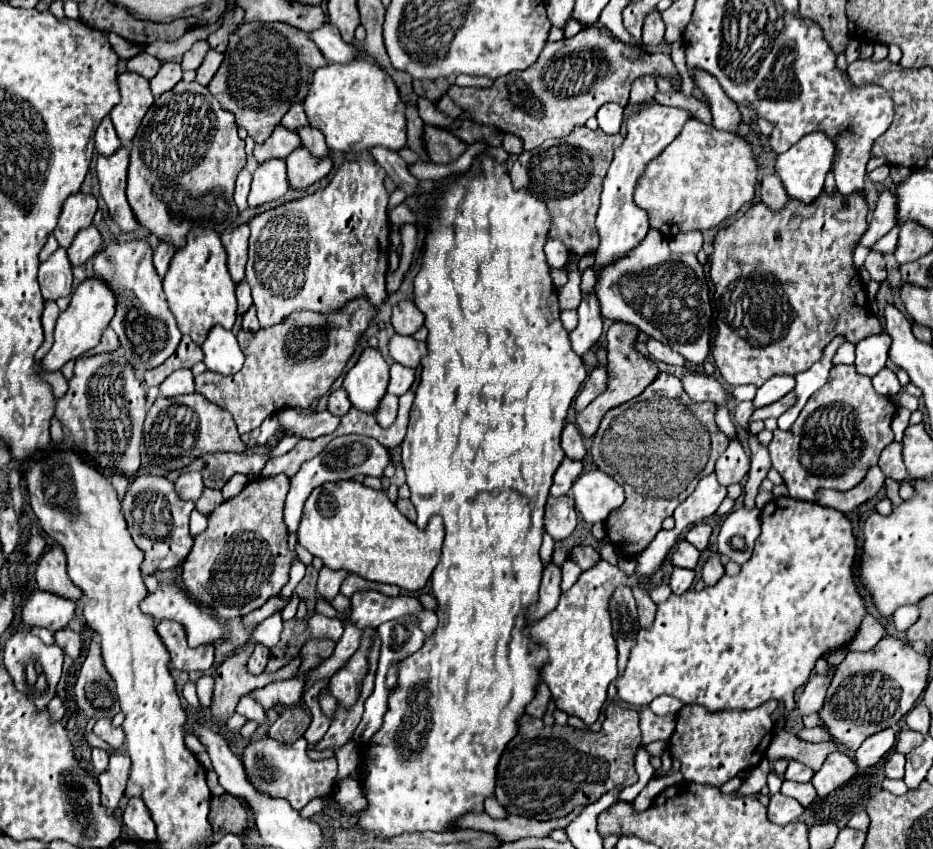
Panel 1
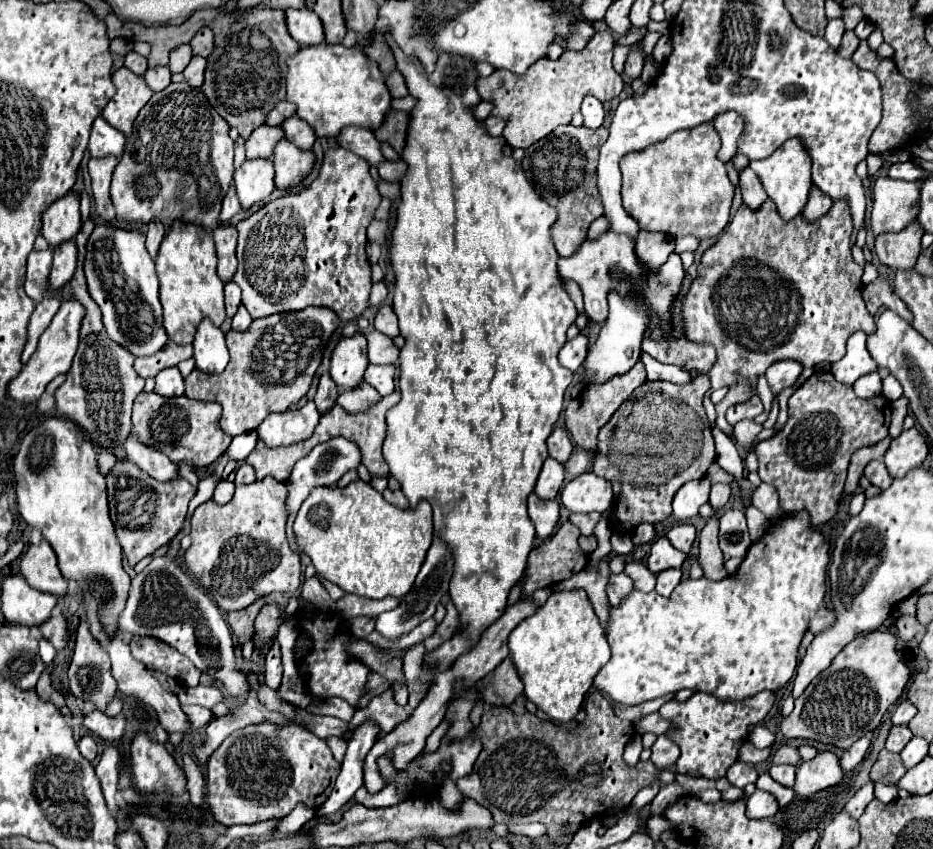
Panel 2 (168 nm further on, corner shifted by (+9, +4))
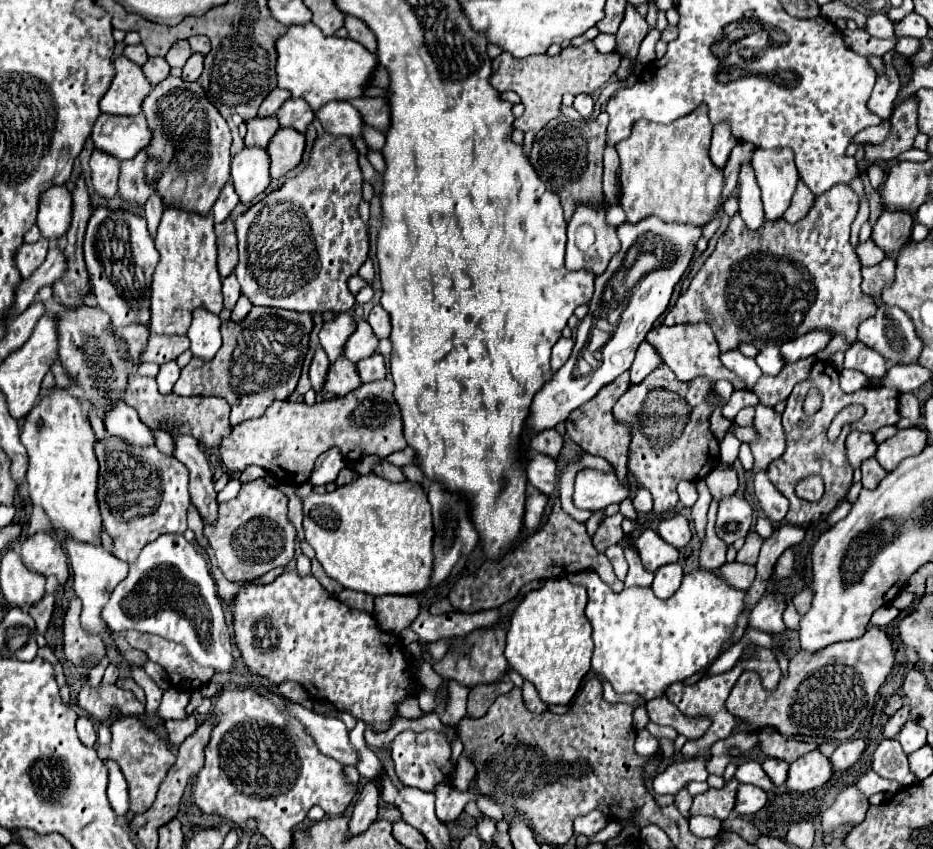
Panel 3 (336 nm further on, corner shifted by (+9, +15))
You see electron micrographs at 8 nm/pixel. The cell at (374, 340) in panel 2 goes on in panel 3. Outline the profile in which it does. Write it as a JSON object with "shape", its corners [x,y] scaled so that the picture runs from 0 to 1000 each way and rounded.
{"shape":[[[385,377],[380,393],[370,405],[368,419],[374,422],[376,426],[385,426],[389,422],[400,419],[404,408],[406,408],[406,398],[398,391],[398,384],[393,382],[393,377]]]}

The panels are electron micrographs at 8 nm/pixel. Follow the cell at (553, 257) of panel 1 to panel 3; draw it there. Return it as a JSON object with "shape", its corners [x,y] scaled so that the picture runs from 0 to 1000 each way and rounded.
{"shape":[[[623,240],[621,247],[616,247],[610,269],[608,269],[608,302],[606,302],[606,313],[610,318],[631,318],[638,325],[644,325],[653,311],[653,306],[663,297],[666,287],[659,273],[659,266],[655,269],[648,261],[648,245],[631,245]]]}

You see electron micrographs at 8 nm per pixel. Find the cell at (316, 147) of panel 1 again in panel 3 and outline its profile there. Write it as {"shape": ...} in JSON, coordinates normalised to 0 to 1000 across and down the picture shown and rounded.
{"shape":[[[310,115],[297,132],[299,146],[314,151],[318,155],[327,155],[329,148],[338,141],[335,130],[331,127],[331,122],[325,115]]]}

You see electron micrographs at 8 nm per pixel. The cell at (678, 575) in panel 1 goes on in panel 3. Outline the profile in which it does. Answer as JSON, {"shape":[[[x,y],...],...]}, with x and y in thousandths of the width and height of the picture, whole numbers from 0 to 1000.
{"shape":[[[713,664],[702,674],[702,683],[698,688],[704,704],[717,704],[728,693],[732,681],[732,671],[728,664]]]}

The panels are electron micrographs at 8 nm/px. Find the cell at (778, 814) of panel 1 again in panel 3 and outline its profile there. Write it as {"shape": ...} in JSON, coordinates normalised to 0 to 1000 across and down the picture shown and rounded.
{"shape":[[[794,923],[792,933],[790,933],[790,947],[788,947],[788,956],[794,961],[801,959],[809,959],[814,956],[818,949],[822,947],[822,933],[818,933],[816,928],[809,928],[805,923]]]}

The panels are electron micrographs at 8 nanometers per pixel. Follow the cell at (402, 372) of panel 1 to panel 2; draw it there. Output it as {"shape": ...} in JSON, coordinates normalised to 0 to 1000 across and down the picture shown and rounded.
{"shape":[[[395,430],[389,449],[400,453],[406,465],[419,465],[423,461],[423,432],[421,430]]]}

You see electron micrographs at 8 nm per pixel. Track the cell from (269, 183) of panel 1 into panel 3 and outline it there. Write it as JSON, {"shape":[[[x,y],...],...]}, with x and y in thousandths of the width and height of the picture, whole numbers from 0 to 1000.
{"shape":[[[260,174],[256,181],[252,181],[248,191],[248,214],[263,240],[280,229],[290,214],[286,177]]]}

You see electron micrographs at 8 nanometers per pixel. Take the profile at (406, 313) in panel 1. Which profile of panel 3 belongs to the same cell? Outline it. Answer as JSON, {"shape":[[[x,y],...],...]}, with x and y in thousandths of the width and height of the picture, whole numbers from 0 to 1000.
{"shape":[[[408,358],[400,360],[400,365],[395,370],[395,382],[406,398],[415,398],[419,393],[419,372],[417,372],[417,367],[411,365]]]}

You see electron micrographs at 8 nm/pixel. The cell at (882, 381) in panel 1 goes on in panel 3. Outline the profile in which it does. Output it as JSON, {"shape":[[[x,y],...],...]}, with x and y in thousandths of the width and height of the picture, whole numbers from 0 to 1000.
{"shape":[[[904,433],[899,438],[899,448],[901,448],[904,462],[919,462],[919,459],[931,455],[931,450],[934,450],[934,445],[927,443],[925,438],[921,438],[921,436],[908,436],[908,433]]]}

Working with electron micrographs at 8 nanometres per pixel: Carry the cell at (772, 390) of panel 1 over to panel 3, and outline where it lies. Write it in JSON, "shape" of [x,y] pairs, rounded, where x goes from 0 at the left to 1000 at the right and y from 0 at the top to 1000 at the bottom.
{"shape":[[[865,391],[865,396],[859,396],[856,400],[848,400],[848,403],[839,405],[837,419],[839,419],[841,429],[850,429],[854,424],[876,417],[878,412],[882,412],[889,405],[889,400],[891,400],[891,396],[886,396],[886,391]]]}

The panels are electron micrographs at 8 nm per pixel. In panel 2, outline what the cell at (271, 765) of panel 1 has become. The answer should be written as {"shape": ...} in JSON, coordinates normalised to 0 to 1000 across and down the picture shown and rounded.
{"shape":[[[282,849],[250,861],[226,889],[222,899],[220,948],[224,951],[228,965],[237,972],[269,972],[288,965],[303,965],[316,953],[318,946],[325,946],[333,953],[344,951],[350,936],[355,936],[361,913],[363,899],[357,894],[357,887],[346,870],[318,854],[295,854],[290,849]]]}

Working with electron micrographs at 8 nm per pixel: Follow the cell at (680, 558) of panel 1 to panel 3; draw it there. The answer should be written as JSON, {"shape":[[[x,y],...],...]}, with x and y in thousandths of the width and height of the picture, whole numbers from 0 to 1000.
{"shape":[[[689,624],[689,629],[683,634],[681,638],[685,655],[689,660],[689,667],[698,674],[702,674],[704,669],[726,662],[728,657],[728,648],[719,641],[715,641],[711,634],[706,634],[706,629],[702,624]]]}

